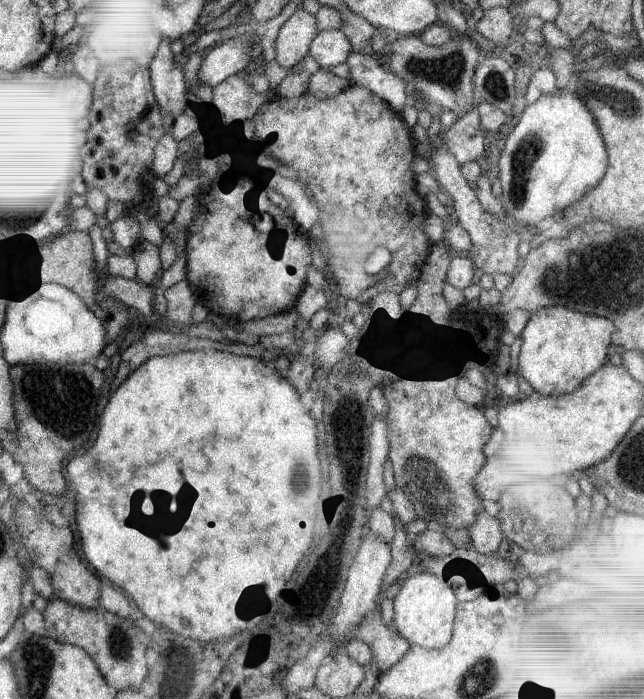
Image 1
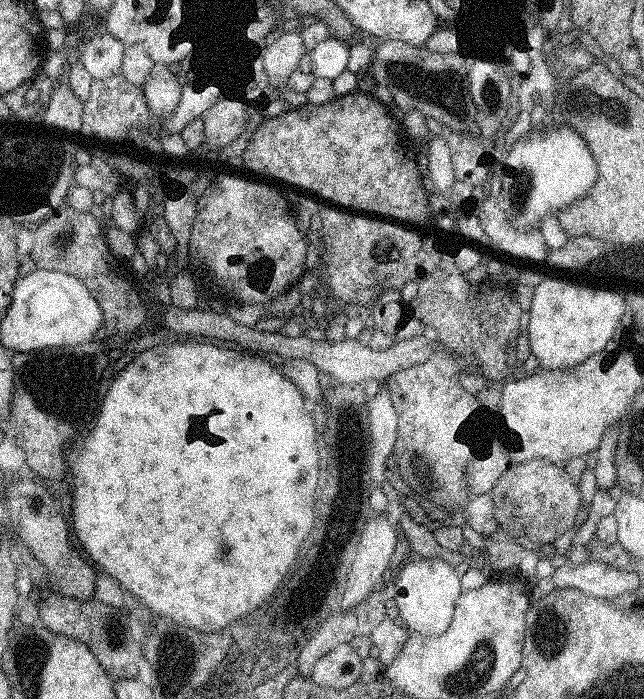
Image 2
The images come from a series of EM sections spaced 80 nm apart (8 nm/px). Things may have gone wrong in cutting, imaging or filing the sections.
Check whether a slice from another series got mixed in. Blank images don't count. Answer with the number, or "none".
none

